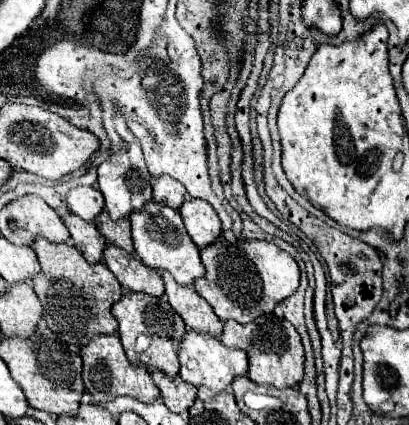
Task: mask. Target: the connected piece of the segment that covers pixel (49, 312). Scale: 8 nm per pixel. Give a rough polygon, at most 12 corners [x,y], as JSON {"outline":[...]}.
{"outline":[[40,236],[32,286],[56,336],[118,330],[122,286],[104,262]]}

